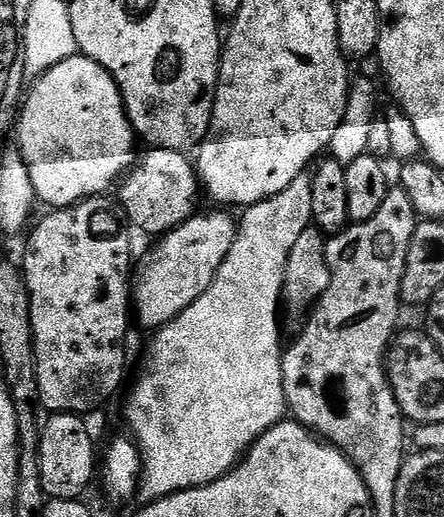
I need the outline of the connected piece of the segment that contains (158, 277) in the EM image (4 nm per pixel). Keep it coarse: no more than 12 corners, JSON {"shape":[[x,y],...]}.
{"shape":[[225,213],[194,215],[136,266],[136,324],[156,331],[207,287],[235,243]]}

